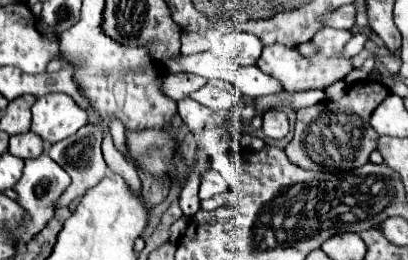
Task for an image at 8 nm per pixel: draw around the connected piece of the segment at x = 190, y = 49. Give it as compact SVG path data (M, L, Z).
M182 31L182 55L196 55L202 51L206 51L204 39L198 33Z

